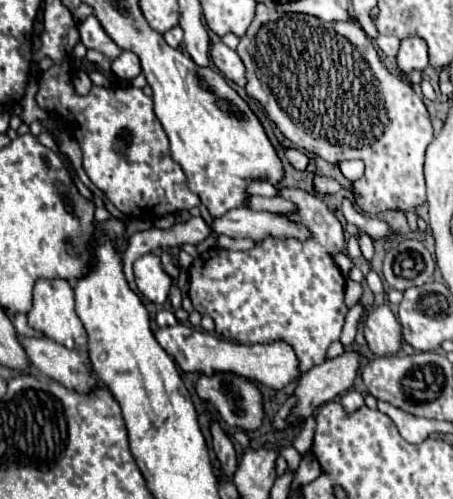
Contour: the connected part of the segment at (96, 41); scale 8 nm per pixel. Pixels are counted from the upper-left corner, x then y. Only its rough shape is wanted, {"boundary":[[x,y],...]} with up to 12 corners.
{"boundary":[[96,16],[80,22],[80,42],[114,60],[122,52]]}

